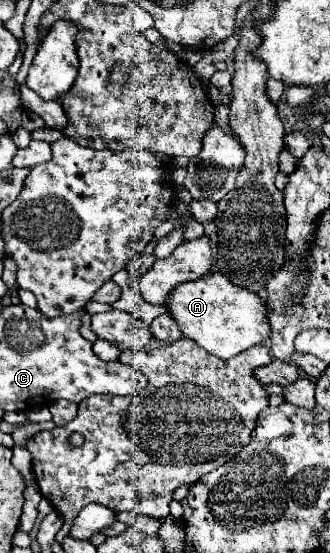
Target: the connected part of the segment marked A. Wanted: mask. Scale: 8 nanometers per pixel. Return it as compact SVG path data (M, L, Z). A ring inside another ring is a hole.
M210 272L200 280L184 282L168 296L168 312L178 322L182 334L210 354L226 360L270 338L268 304L256 292L230 282L226 274Z

